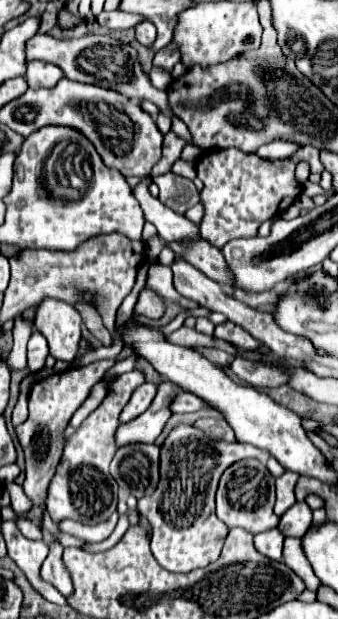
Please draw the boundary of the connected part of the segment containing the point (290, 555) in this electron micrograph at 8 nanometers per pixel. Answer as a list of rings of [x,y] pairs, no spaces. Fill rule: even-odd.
[[[288,537],[284,541],[284,563],[296,571],[296,575],[304,581],[304,585],[310,589],[310,591],[316,591],[320,587],[320,579],[314,575],[304,551],[302,551],[302,545],[300,545],[300,537]]]

